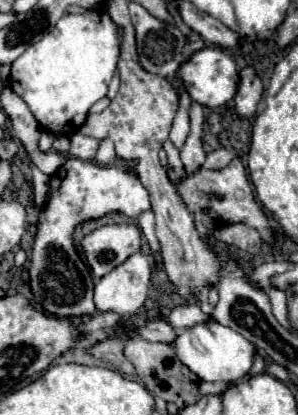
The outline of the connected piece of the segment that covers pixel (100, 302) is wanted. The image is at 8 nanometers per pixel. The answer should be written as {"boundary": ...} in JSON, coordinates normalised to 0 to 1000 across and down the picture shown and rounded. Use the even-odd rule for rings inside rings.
{"boundary":[[[446,612],[419,636],[379,646],[319,684],[319,737],[332,752],[393,752],[446,761],[487,728],[500,704],[500,622],[493,612]]]}

